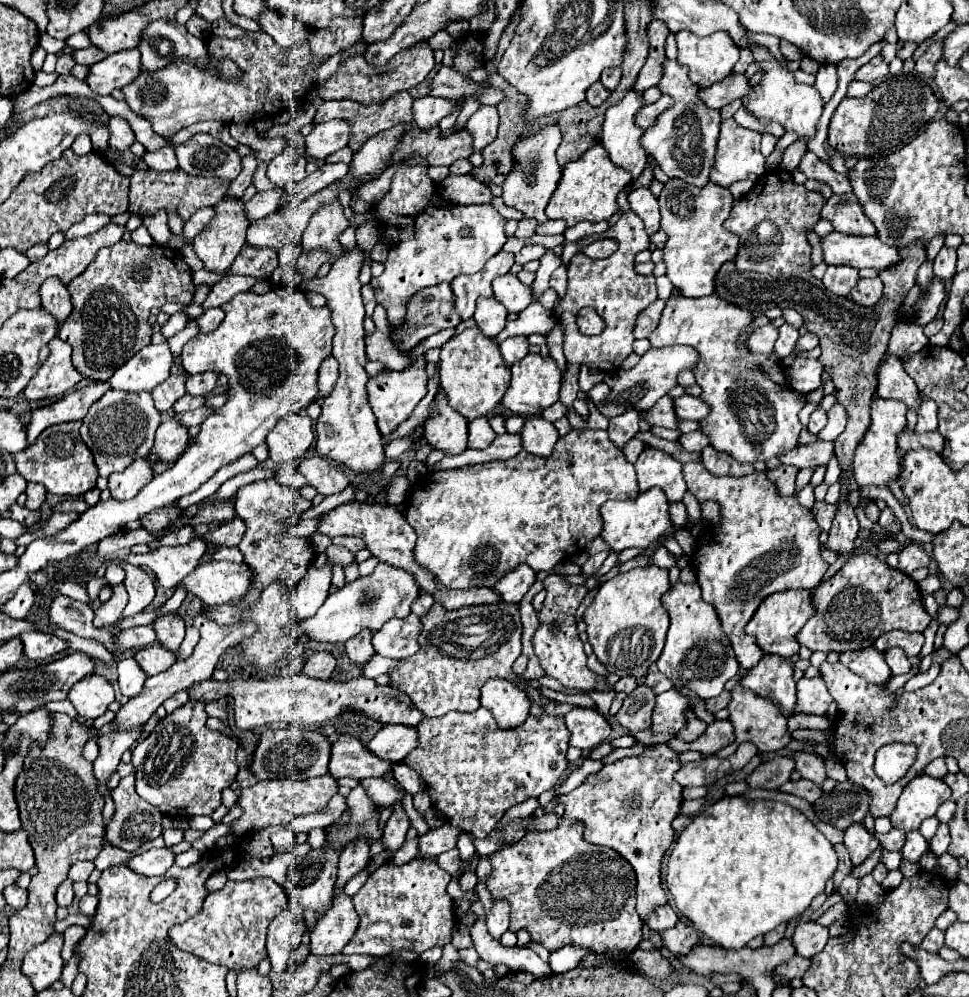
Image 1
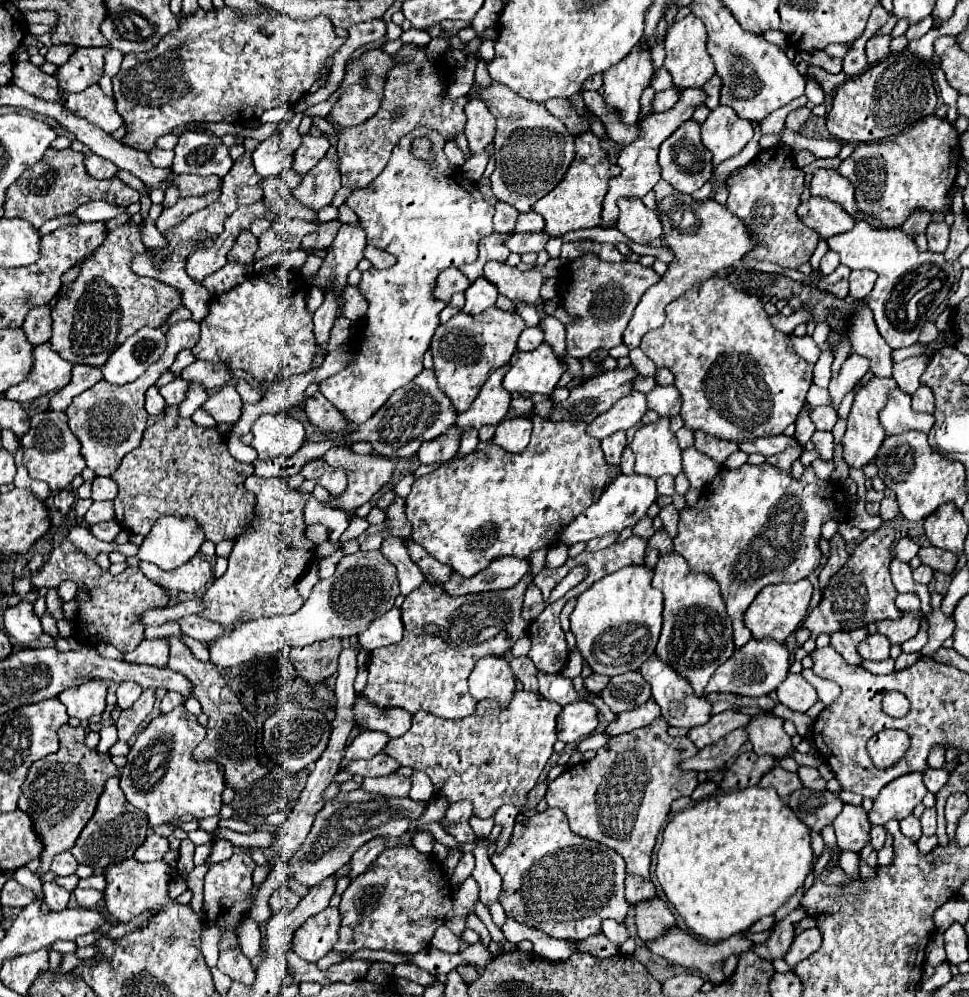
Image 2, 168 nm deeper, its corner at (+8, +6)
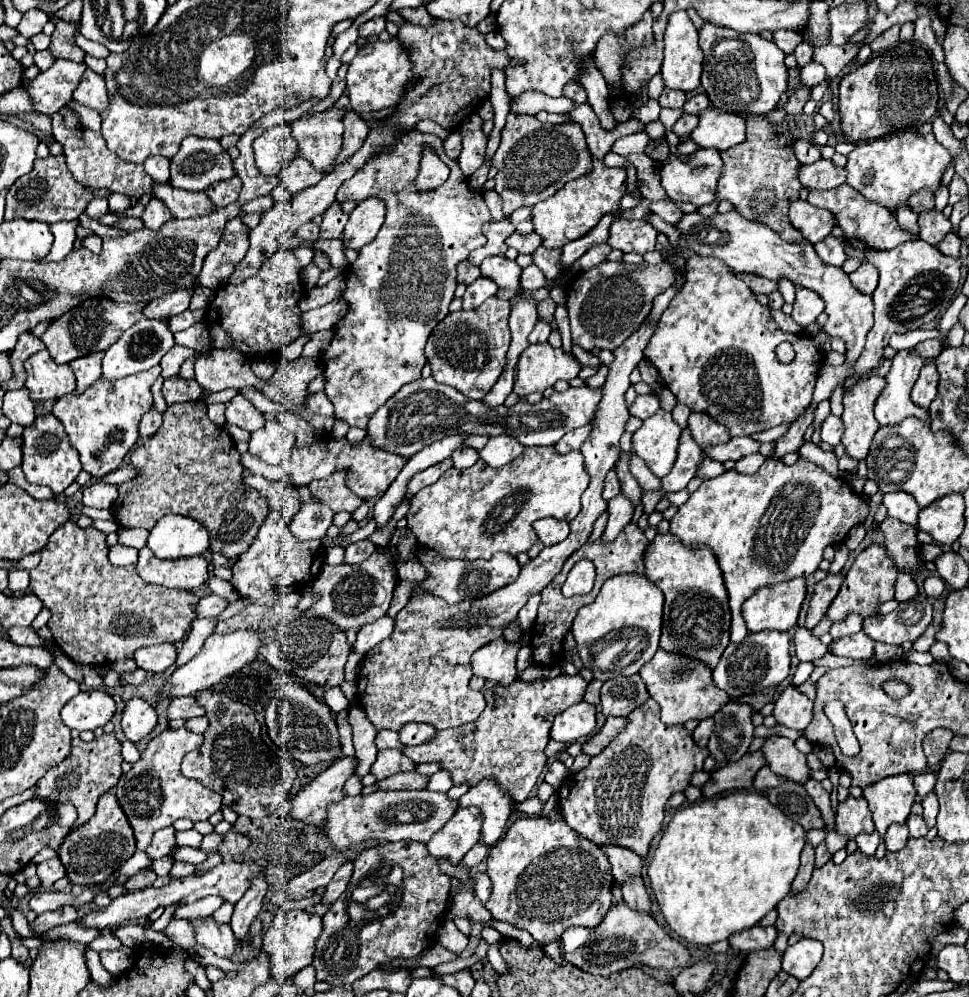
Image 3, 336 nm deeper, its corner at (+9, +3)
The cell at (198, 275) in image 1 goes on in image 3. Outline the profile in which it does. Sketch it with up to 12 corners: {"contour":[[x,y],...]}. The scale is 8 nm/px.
{"contour":[[243,213],[231,219],[219,245],[205,257],[197,281],[227,283],[249,247]]}

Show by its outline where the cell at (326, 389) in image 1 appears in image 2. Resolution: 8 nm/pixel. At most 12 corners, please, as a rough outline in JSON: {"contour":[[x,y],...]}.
{"contour":[[332,294],[314,312],[314,336],[320,356],[328,354],[328,338],[336,320]]}

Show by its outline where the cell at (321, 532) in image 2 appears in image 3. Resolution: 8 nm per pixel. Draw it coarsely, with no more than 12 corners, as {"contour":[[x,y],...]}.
{"contour":[[299,487],[301,509],[291,531],[301,541],[323,539],[333,511]]}

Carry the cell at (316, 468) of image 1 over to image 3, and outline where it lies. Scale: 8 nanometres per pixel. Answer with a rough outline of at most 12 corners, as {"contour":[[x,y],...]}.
{"contour":[[341,473],[313,481],[309,491],[335,513],[363,503]]}

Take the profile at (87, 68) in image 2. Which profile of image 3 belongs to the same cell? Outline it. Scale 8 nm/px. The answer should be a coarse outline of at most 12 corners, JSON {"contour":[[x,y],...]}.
{"contour":[[57,59],[25,87],[33,109],[57,113],[85,63]]}

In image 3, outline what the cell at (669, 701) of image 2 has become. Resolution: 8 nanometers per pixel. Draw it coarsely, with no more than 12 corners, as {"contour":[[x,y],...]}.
{"contour":[[661,647],[641,667],[667,725],[707,719],[729,699],[699,659]]}

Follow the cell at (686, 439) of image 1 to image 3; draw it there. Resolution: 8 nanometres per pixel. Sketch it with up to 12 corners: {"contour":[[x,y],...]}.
{"contour":[[685,429],[673,469],[661,479],[665,493],[687,487],[703,461],[701,447]]}

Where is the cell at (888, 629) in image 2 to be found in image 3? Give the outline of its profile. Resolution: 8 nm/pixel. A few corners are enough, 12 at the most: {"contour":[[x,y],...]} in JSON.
{"contour":[[927,595],[899,603],[885,617],[867,617],[873,641],[915,641],[931,623]]}

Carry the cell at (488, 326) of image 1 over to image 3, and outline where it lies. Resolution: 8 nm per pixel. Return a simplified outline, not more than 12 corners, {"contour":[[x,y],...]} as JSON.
{"contour":[[477,277],[463,295],[463,309],[493,297],[497,285],[489,277]]}

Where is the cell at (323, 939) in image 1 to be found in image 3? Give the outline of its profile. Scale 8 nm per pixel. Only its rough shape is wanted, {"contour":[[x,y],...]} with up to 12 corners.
{"contour":[[277,909],[263,935],[271,979],[311,965],[321,917]]}

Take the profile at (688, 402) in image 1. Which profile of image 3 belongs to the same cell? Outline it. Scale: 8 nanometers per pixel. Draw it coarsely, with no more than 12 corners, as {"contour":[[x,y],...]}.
{"contour":[[639,395],[629,415],[647,419],[659,409],[657,395]]}

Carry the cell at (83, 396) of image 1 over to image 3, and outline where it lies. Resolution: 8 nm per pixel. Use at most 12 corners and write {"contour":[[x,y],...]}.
{"contour":[[93,351],[69,365],[83,393],[101,377],[103,351]]}

